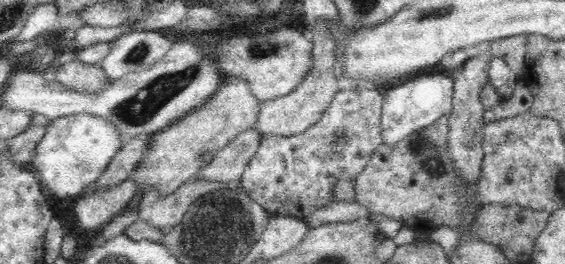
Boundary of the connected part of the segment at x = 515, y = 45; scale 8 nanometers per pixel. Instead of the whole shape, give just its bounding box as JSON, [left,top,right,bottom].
[490,35,527,78]

